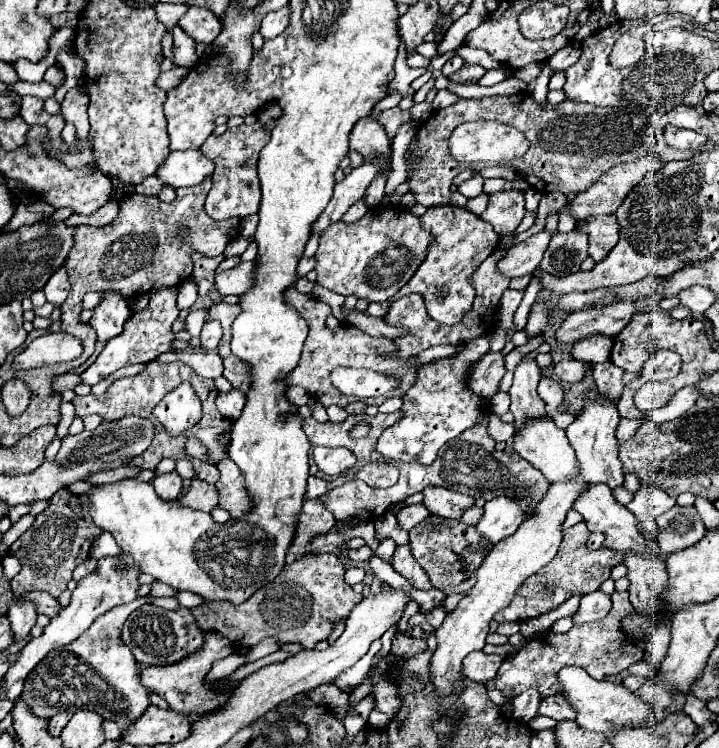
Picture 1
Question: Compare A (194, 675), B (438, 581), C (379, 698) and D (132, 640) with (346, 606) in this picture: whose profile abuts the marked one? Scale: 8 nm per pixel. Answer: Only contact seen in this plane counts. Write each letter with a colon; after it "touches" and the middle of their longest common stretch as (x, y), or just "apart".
A: touches (224, 637)
B: apart
C: apart
D: touches (195, 622)

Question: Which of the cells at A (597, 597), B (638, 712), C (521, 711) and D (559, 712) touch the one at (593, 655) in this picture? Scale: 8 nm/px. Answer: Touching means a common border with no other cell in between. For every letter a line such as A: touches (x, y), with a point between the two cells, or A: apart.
A: touches (600, 618)
B: touches (578, 667)
C: touches (531, 687)
D: touches (549, 696)

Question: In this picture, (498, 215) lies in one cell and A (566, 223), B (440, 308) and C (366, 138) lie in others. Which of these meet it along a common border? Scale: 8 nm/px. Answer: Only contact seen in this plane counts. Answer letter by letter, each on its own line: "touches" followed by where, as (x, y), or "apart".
A: apart
B: touches (490, 224)
C: apart

